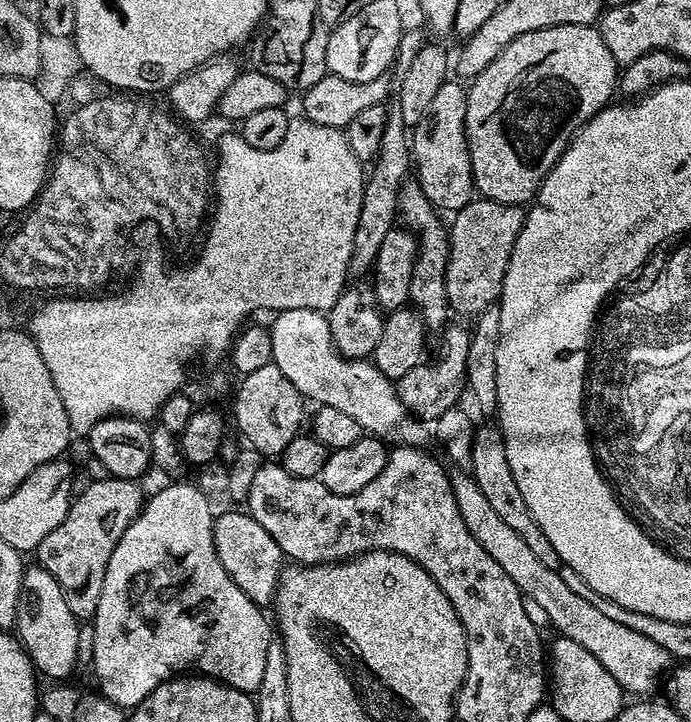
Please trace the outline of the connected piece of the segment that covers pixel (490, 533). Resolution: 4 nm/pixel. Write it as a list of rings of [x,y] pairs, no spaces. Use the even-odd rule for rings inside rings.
[[[456,470],[451,473],[450,479],[454,502],[458,502],[458,514],[462,514],[462,522],[466,522],[470,534],[478,538],[478,546],[482,546],[482,550],[486,550],[486,554],[490,554],[490,558],[494,558],[494,562],[498,562],[498,566],[502,566],[502,570],[510,574],[510,578],[524,595],[522,607],[526,610],[526,618],[530,618],[530,622],[534,622],[534,626],[541,630],[547,629],[547,624],[552,623],[559,635],[590,650],[590,654],[594,654],[594,658],[598,658],[598,662],[602,662],[602,666],[610,670],[625,693],[654,691],[660,675],[662,680],[669,671],[668,663],[673,663],[671,654],[658,646],[658,642],[646,638],[646,634],[638,634],[638,630],[630,630],[630,626],[613,622],[609,616],[590,606],[590,602],[574,594],[574,590],[570,590],[570,586],[562,582],[559,571],[540,561],[532,553],[530,546],[526,546],[526,538],[521,538],[508,523],[502,522],[501,516],[490,507],[490,502],[482,494],[473,475],[464,470]]]

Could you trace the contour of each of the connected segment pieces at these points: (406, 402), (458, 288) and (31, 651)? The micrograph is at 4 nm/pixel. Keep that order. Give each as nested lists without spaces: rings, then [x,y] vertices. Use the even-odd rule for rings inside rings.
[[[452,322],[443,329],[442,335],[444,337],[440,340],[440,357],[437,360],[422,362],[414,366],[410,374],[402,374],[402,378],[395,381],[396,393],[402,406],[406,406],[408,412],[425,422],[439,421],[451,408],[461,403],[460,395],[466,392],[466,350],[470,350],[472,333],[467,327]]]
[[[474,198],[450,220],[448,265],[444,281],[448,307],[453,313],[479,314],[500,299],[514,242],[524,225],[525,209],[518,204],[503,204],[487,198]]]
[[[39,566],[25,567],[16,607],[14,632],[32,660],[33,668],[41,677],[49,676],[49,681],[52,682],[64,682],[69,679],[67,676],[78,667],[80,625],[81,621],[72,613],[62,594],[62,586],[54,582],[54,574]]]

